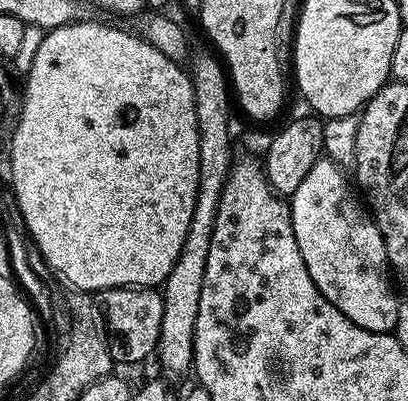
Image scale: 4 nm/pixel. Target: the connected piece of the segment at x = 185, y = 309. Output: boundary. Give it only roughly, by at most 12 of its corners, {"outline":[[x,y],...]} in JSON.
{"outline":[[183,243],[160,290],[155,361],[166,378],[193,367],[207,251]]}

